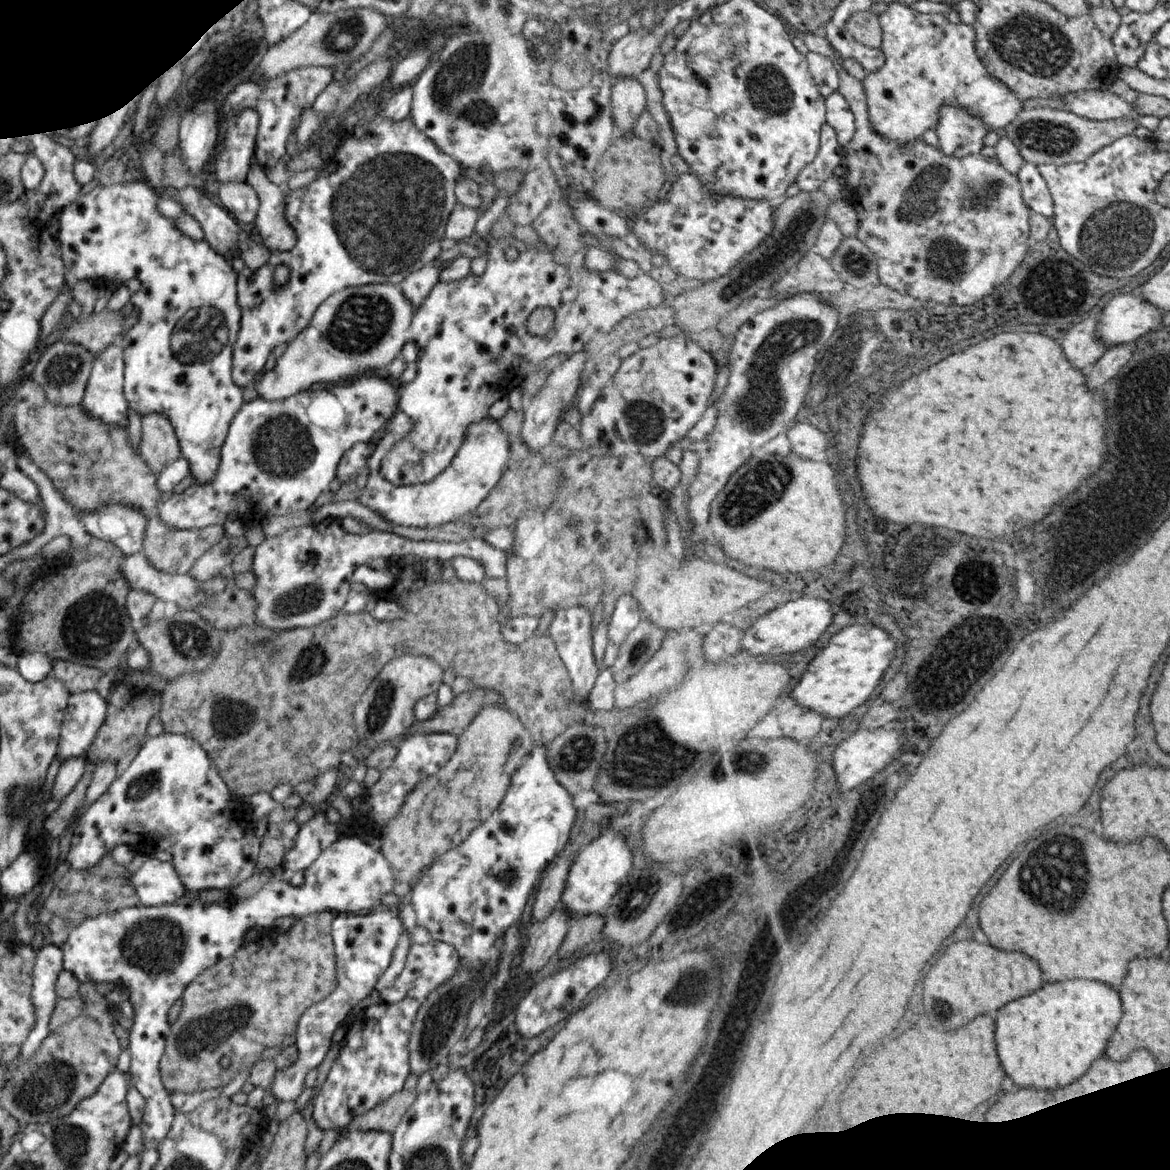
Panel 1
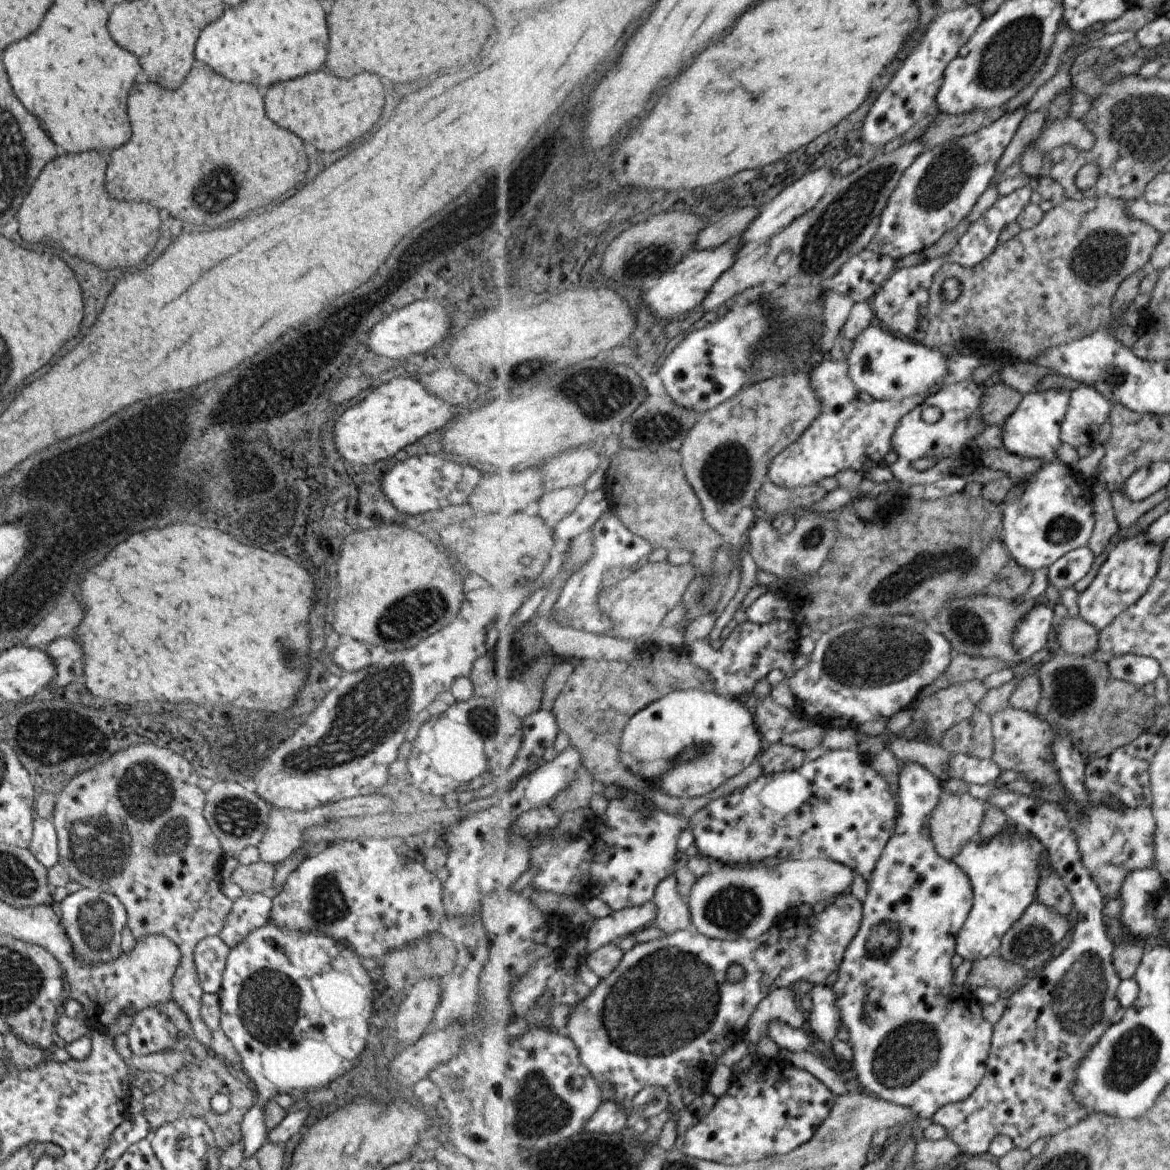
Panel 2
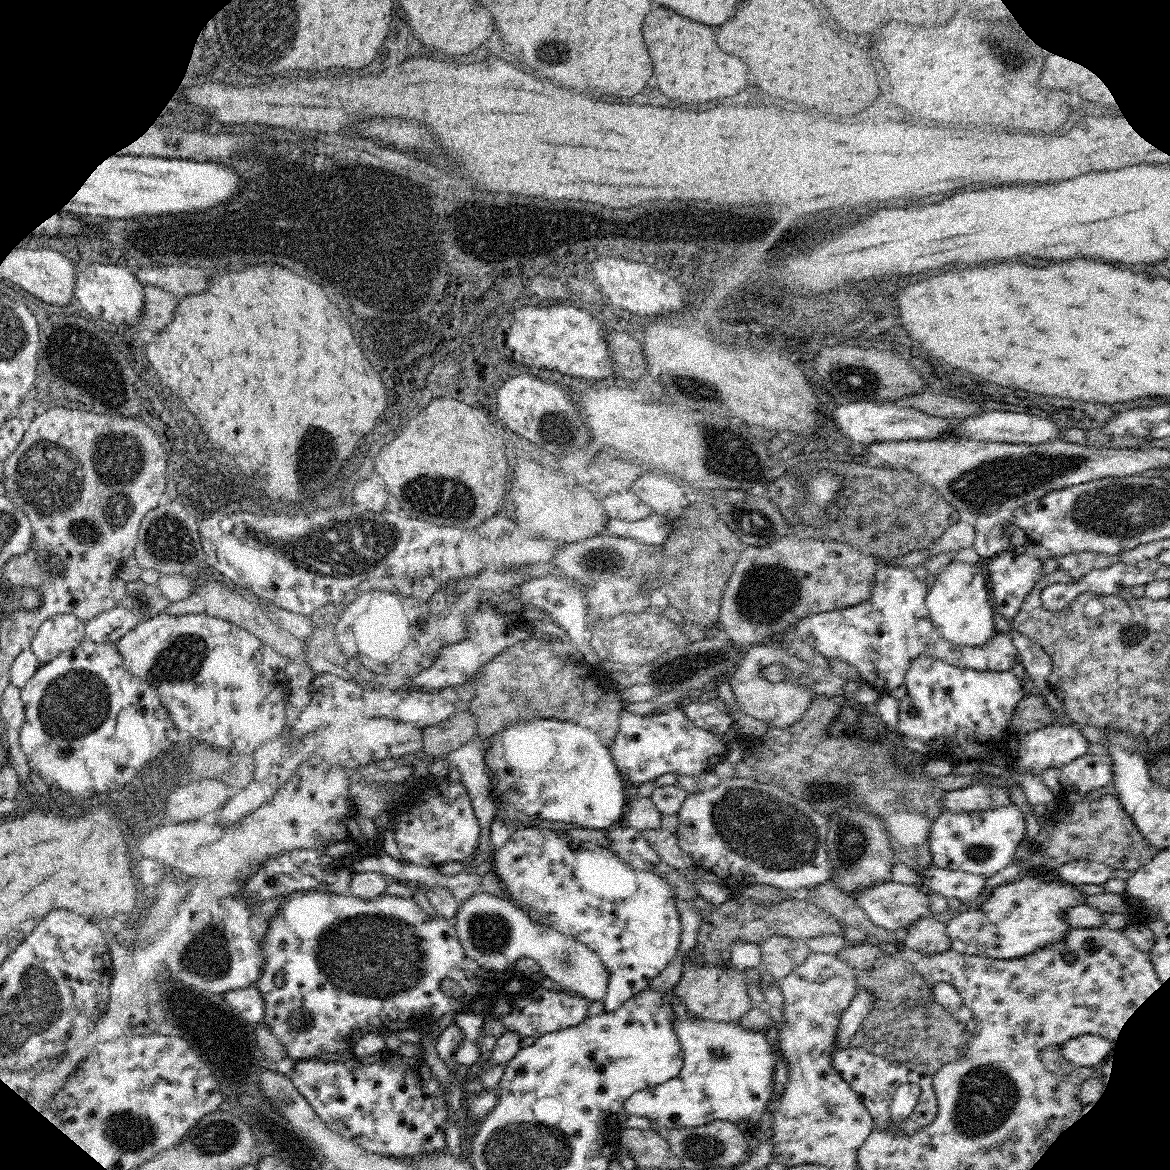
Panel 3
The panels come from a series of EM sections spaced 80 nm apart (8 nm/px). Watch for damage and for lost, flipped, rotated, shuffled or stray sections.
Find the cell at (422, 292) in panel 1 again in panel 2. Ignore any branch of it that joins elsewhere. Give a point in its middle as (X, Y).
(674, 915)

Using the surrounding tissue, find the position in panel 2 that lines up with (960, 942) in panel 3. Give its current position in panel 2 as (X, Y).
(1102, 615)

